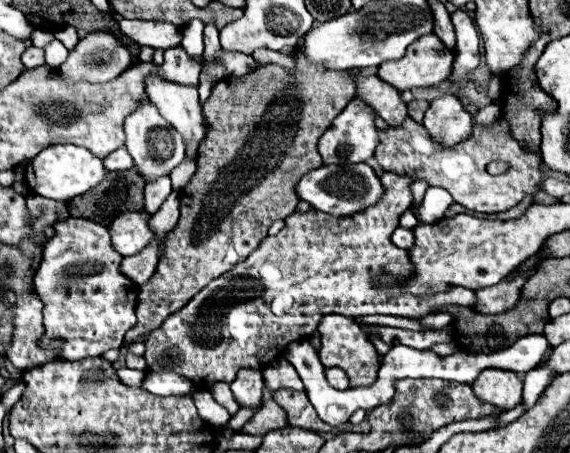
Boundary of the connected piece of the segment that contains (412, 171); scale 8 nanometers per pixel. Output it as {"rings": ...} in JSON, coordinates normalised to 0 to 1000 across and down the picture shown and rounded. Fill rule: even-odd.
{"rings":[[[721,258],[711,263],[700,285],[682,280],[679,289],[665,289],[665,307],[658,351],[675,377],[718,386],[725,395],[749,395],[756,408],[784,417],[798,448],[840,470],[875,470],[904,457],[921,430],[939,430],[953,395],[949,342],[928,333],[921,320],[914,320],[911,338],[911,311],[896,298],[893,272],[882,258],[861,280],[830,272],[830,298],[802,325],[774,325],[774,316],[760,311],[749,285]],[[861,355],[889,355],[896,373],[882,386],[858,386],[851,369]]]}

